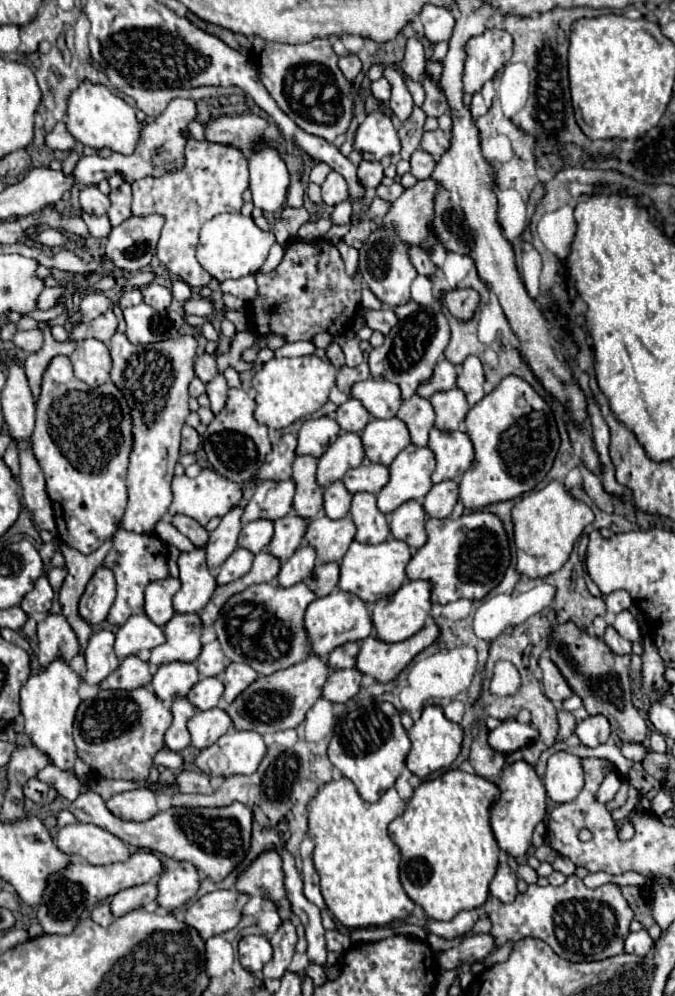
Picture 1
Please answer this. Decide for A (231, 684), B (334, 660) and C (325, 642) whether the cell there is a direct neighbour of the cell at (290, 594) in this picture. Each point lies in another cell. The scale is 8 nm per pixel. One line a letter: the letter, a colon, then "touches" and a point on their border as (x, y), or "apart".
A: touches (246, 664)
B: apart
C: touches (304, 626)

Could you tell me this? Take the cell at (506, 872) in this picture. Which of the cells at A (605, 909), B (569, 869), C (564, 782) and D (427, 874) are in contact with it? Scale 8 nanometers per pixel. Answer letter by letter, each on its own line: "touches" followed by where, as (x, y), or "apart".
A: touches (504, 903)
B: apart
C: apart
D: touches (491, 880)

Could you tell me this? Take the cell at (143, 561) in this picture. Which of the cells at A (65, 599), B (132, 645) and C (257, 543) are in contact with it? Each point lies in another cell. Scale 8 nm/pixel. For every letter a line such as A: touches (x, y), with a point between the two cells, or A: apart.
A: touches (109, 550)
B: touches (128, 618)
C: apart

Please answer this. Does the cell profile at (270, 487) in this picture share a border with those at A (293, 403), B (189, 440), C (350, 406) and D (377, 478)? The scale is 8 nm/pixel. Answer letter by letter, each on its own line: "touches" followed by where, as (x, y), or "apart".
A: apart
B: apart
C: apart
D: apart

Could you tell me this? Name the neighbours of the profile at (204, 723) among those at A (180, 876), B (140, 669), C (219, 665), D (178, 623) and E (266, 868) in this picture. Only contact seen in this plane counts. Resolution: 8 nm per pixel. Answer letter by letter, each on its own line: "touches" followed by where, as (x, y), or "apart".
A: apart
B: apart
C: apart
D: apart
E: apart

